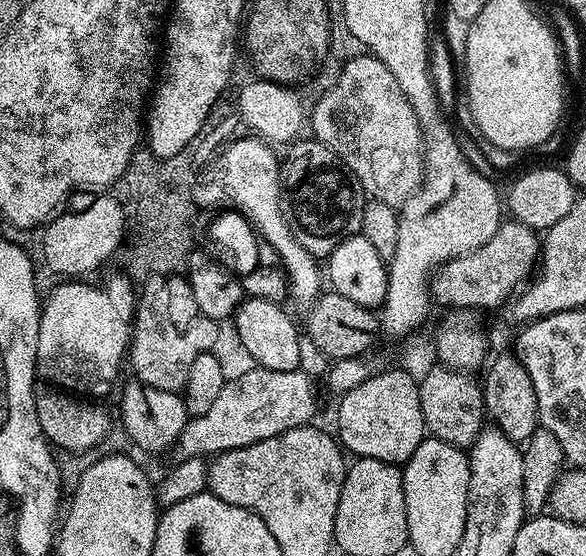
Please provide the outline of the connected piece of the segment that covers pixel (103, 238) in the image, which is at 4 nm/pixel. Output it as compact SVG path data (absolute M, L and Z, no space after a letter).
M102 193L95 197L98 198L84 211L59 214L45 226L43 232L46 239L46 255L54 269L68 271L69 275L70 271L76 271L80 277L84 277L104 264L119 245L121 248L127 230L121 205L112 195Z

